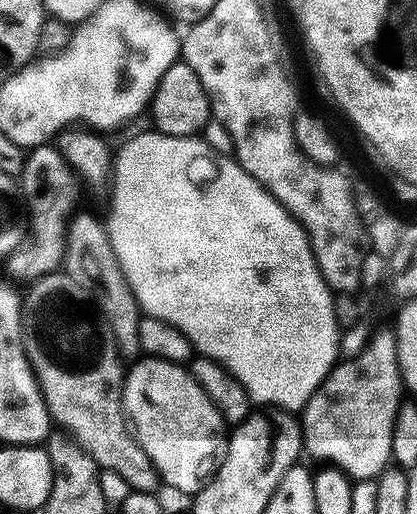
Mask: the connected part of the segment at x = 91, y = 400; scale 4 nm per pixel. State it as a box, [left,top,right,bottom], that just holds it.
[23,271,161,492]

